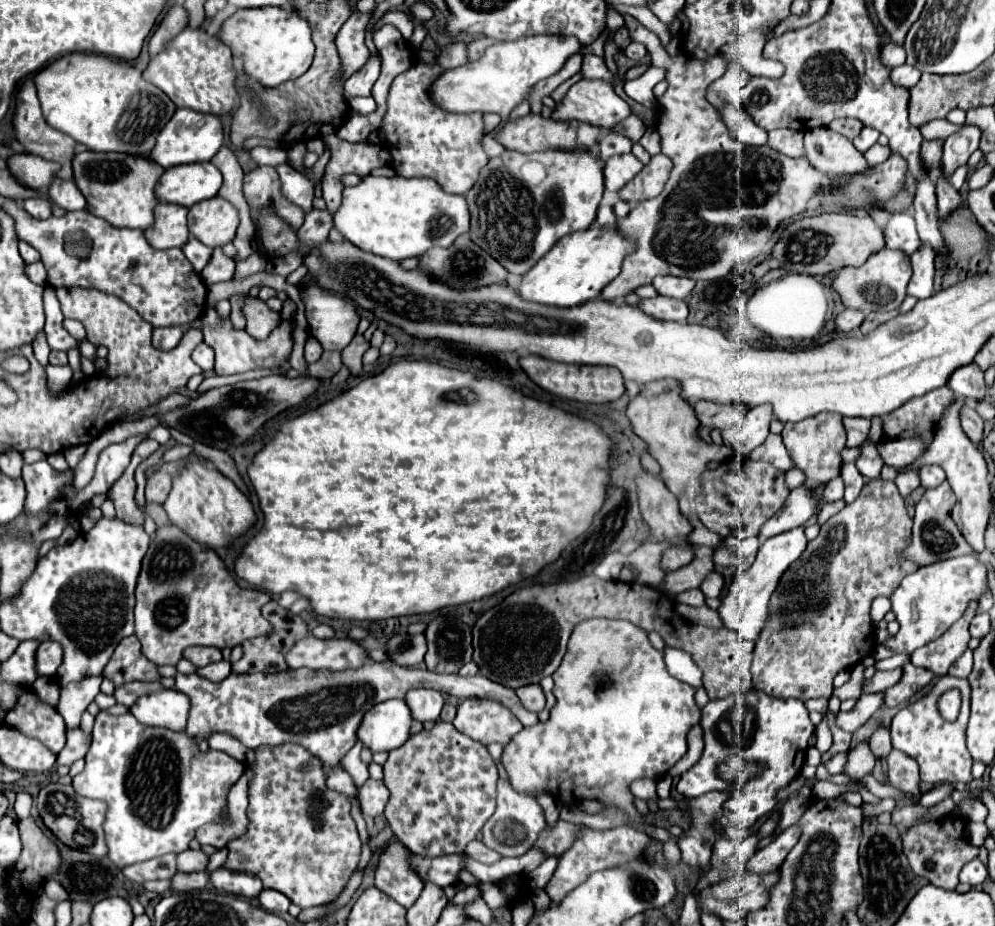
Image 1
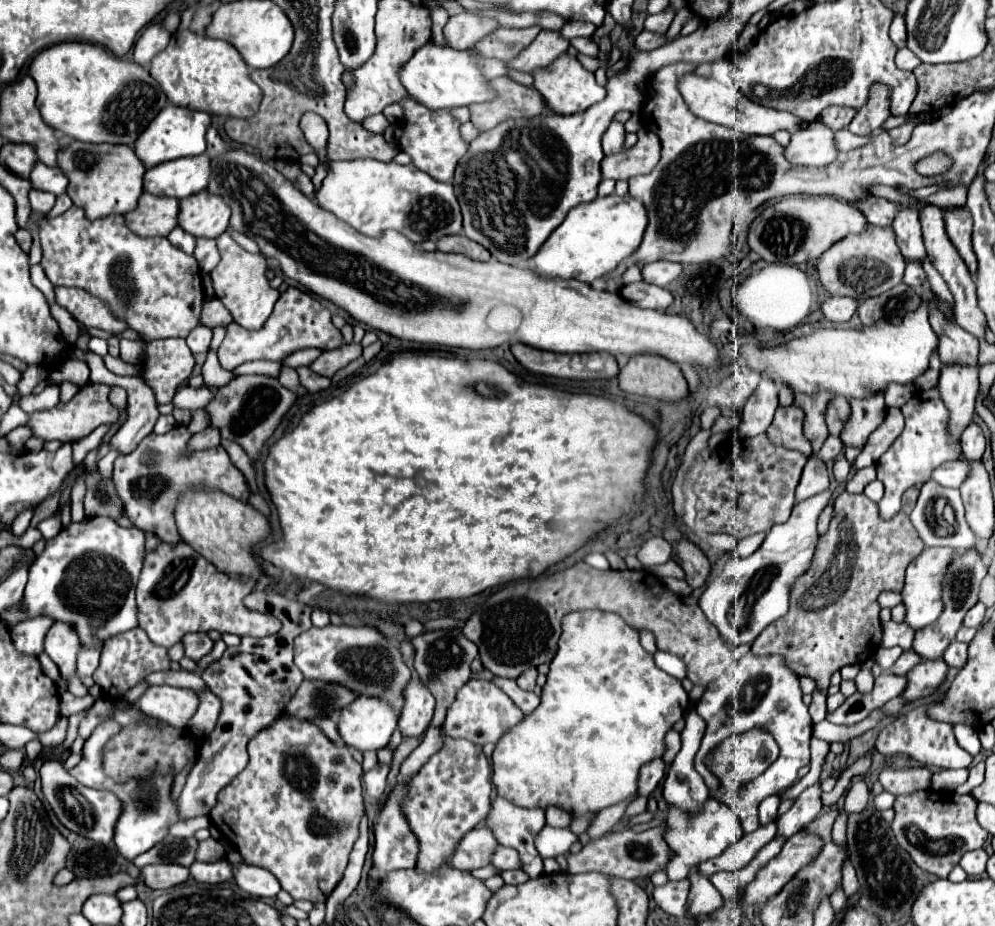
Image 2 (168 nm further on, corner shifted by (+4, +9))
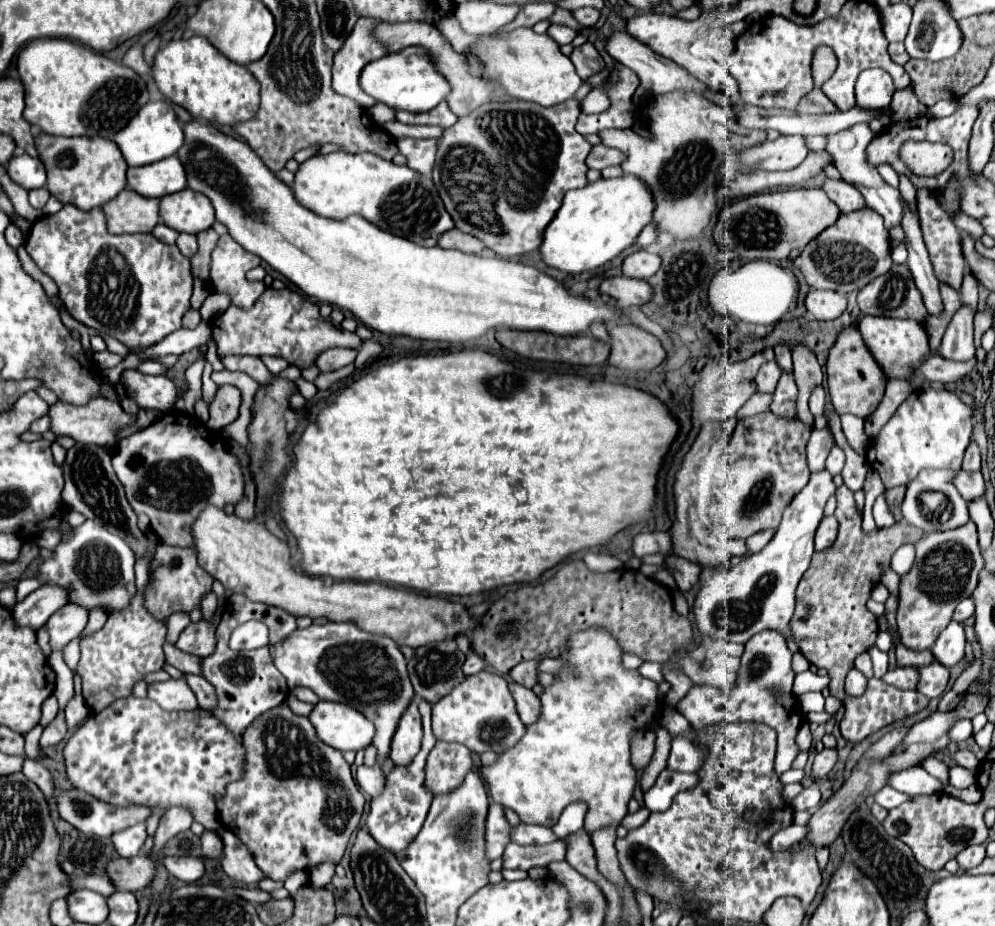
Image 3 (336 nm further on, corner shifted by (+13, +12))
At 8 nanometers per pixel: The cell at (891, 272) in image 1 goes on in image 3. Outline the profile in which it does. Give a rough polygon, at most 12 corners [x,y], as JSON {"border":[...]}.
{"border":[[870,207],[840,213],[794,259],[812,289],[860,291],[892,267]]}

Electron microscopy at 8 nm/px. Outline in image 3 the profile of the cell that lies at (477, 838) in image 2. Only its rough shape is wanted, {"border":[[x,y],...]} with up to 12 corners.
{"border":[[490,803],[486,855],[498,859],[510,843],[504,807]]}

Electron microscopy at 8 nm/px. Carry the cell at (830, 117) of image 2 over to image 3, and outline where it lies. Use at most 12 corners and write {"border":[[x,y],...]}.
{"border":[[816,87],[800,99],[798,113],[832,113],[836,105]]}

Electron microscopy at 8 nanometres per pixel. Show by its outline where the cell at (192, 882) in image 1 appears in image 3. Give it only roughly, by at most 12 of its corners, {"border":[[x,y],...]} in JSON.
{"border":[[150,857],[112,859],[106,865],[116,891],[146,889]]}

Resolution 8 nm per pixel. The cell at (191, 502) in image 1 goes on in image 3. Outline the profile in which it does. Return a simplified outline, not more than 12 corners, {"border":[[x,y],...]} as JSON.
{"border":[[206,507],[198,563],[226,591],[412,649],[480,621],[460,603],[298,573],[258,521]]}

